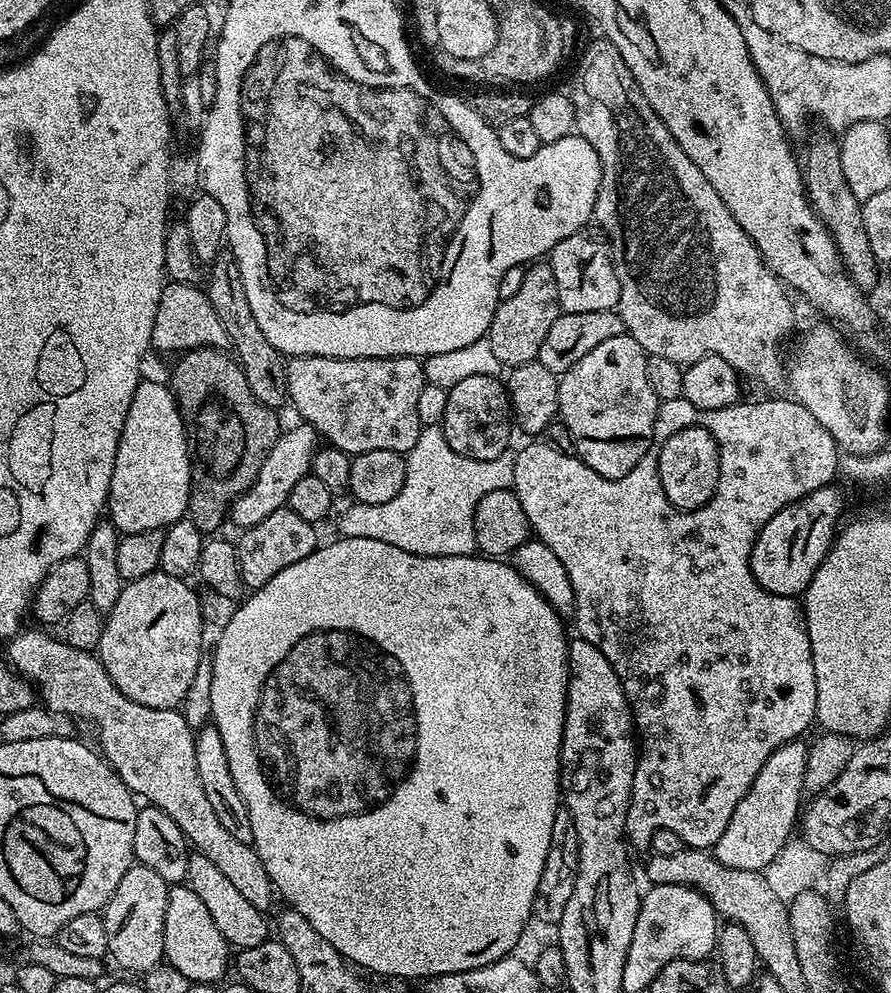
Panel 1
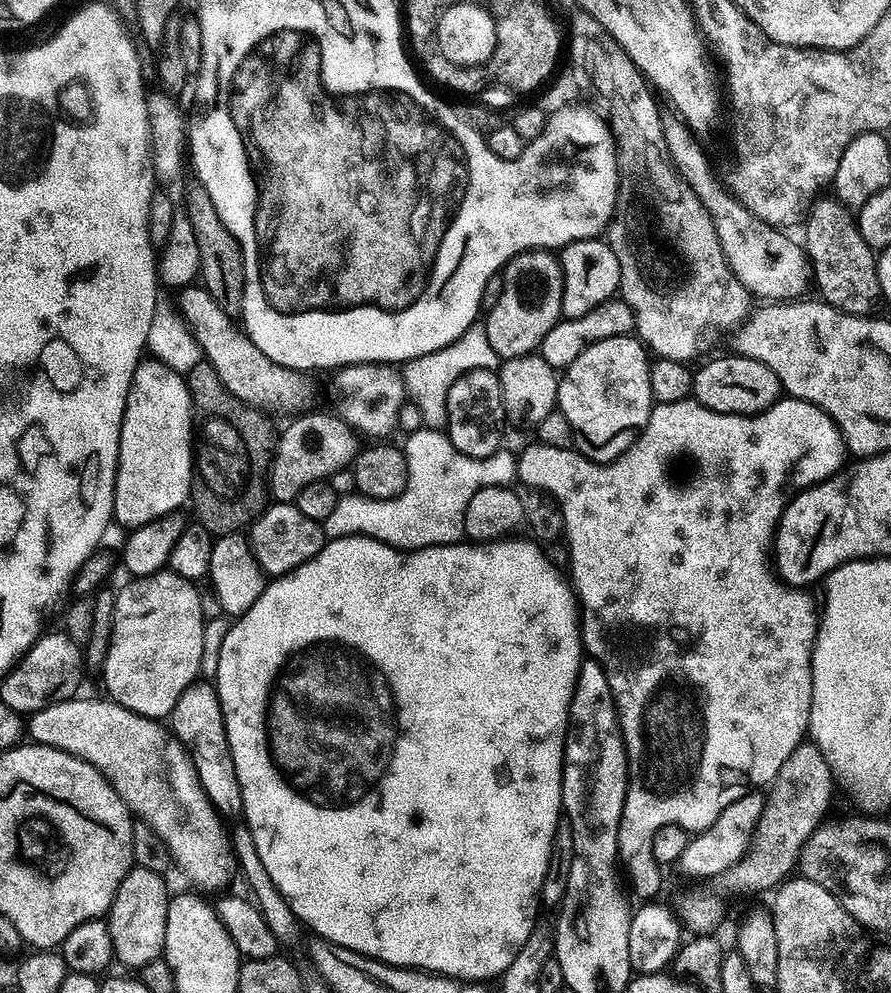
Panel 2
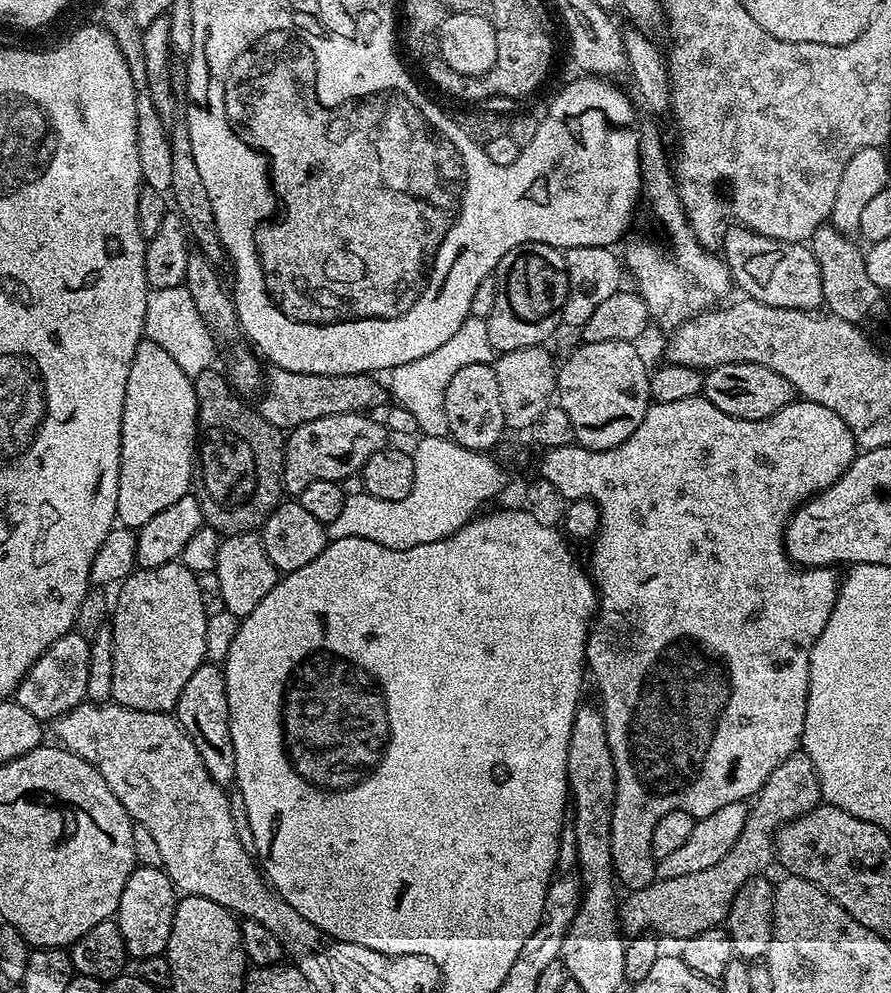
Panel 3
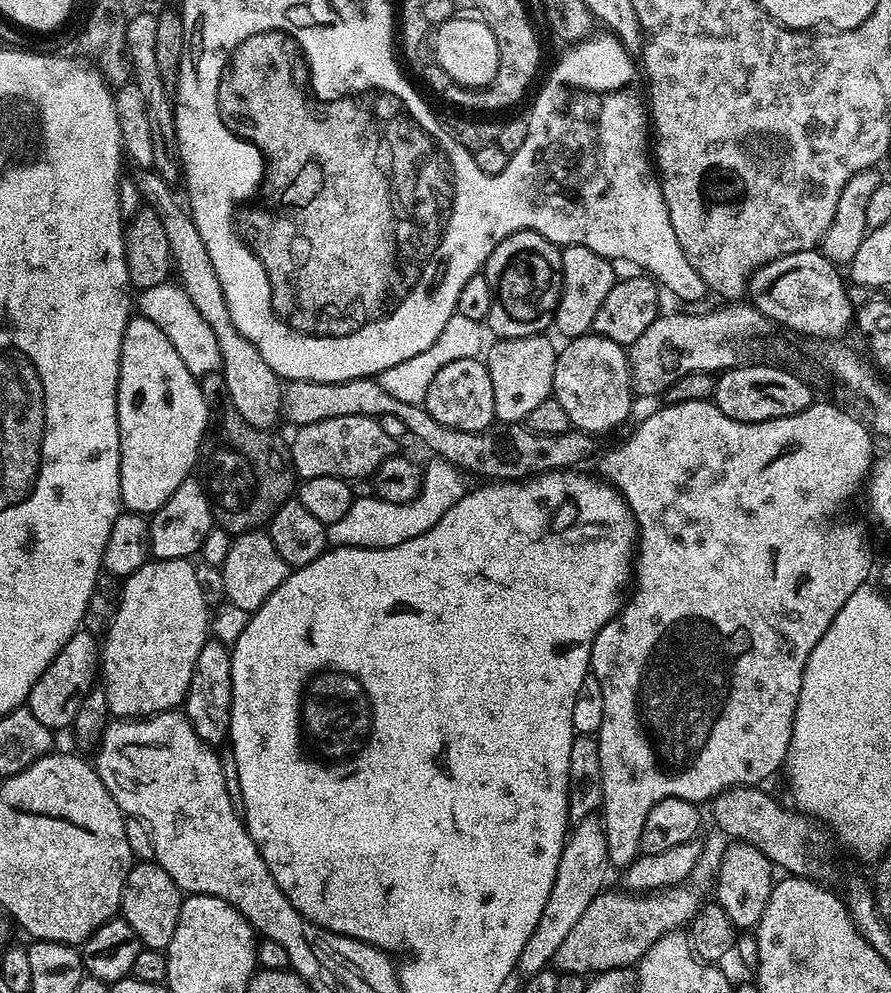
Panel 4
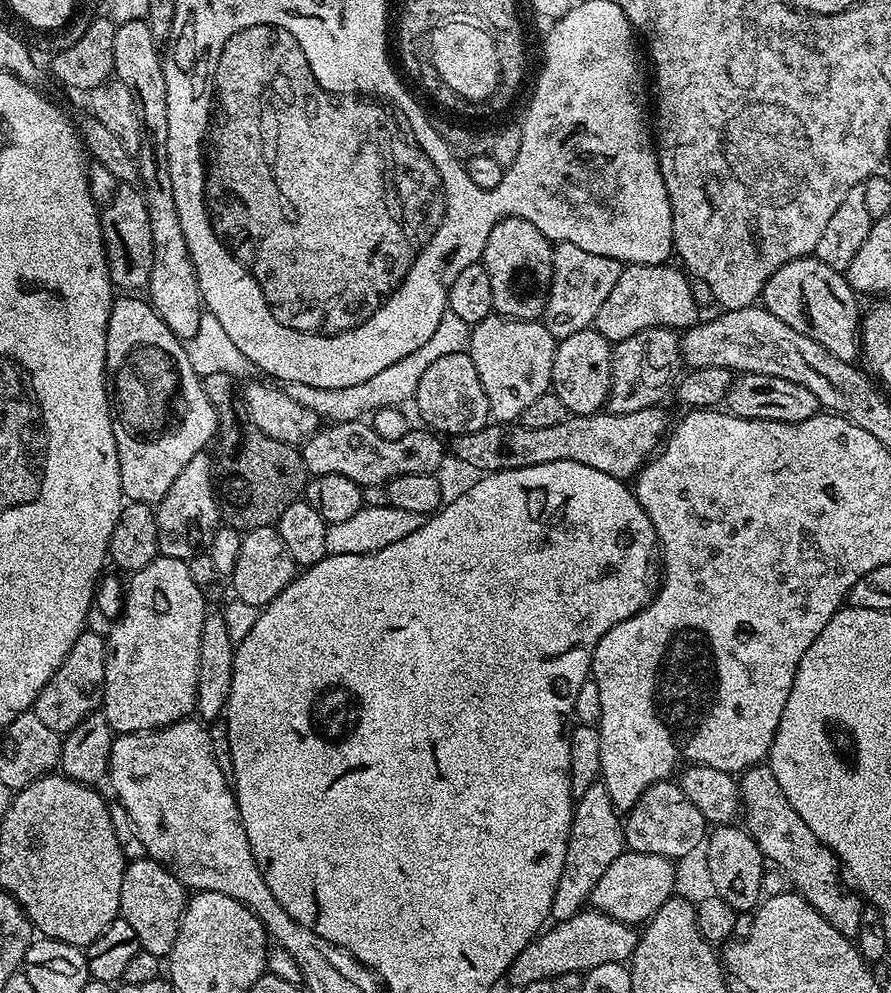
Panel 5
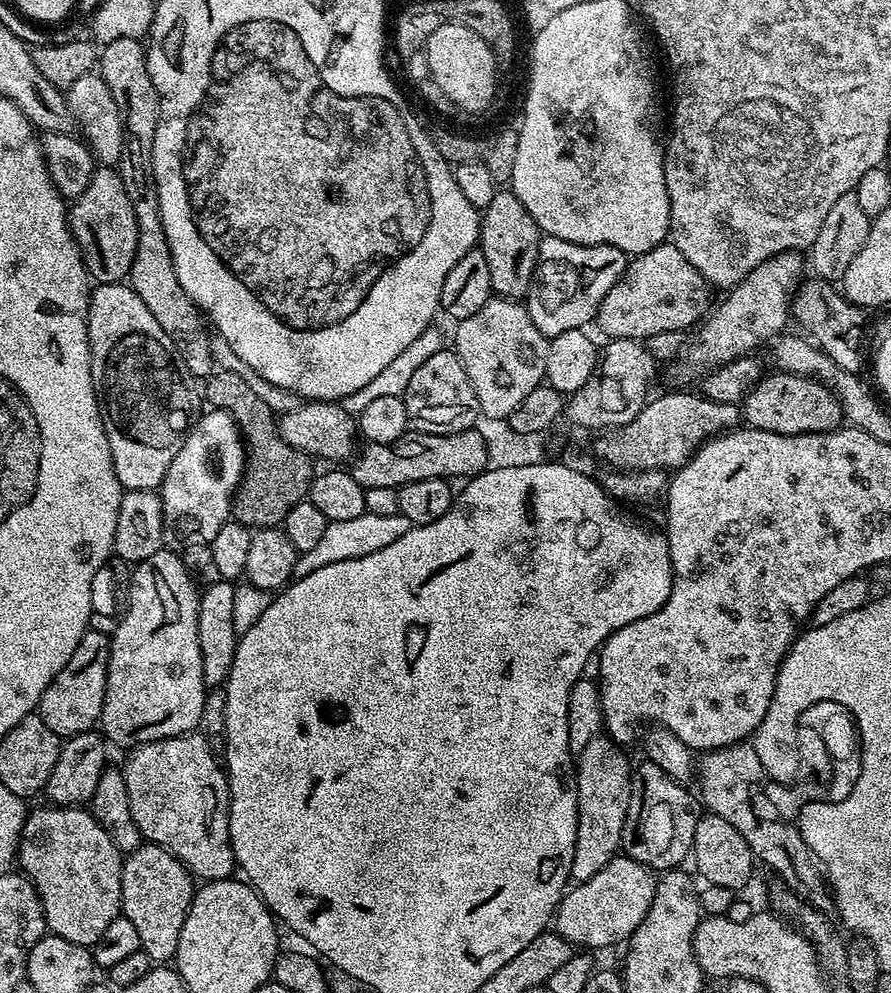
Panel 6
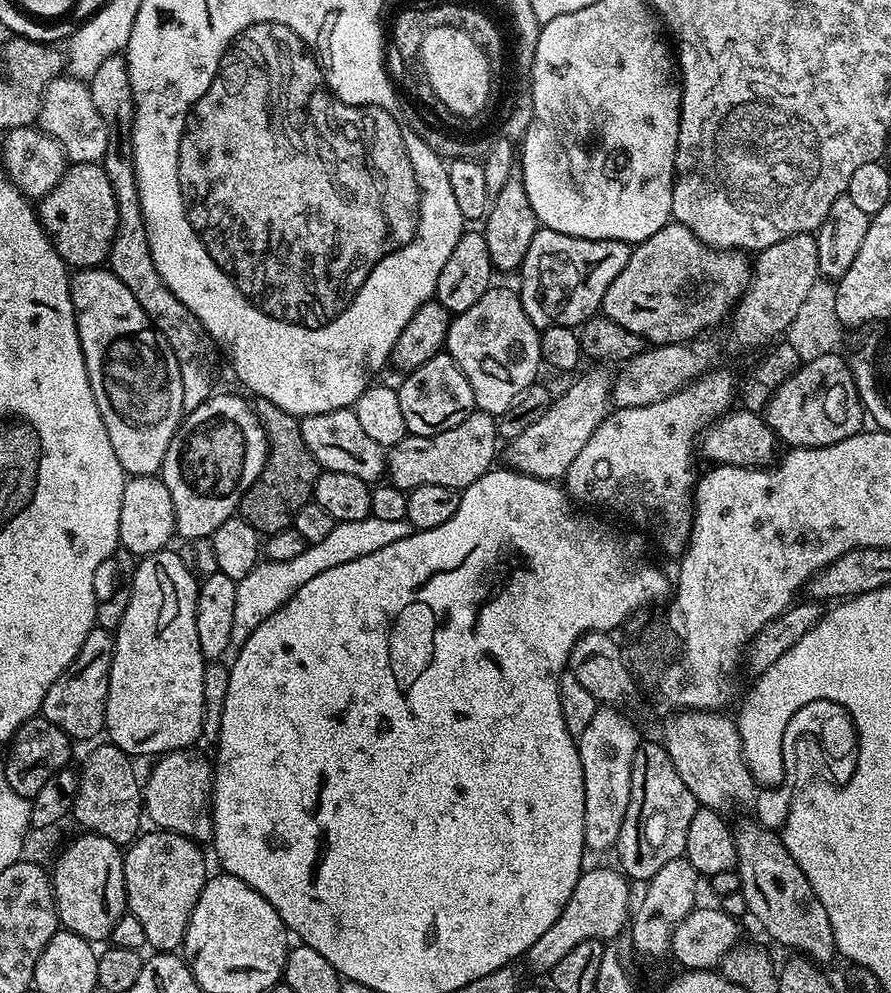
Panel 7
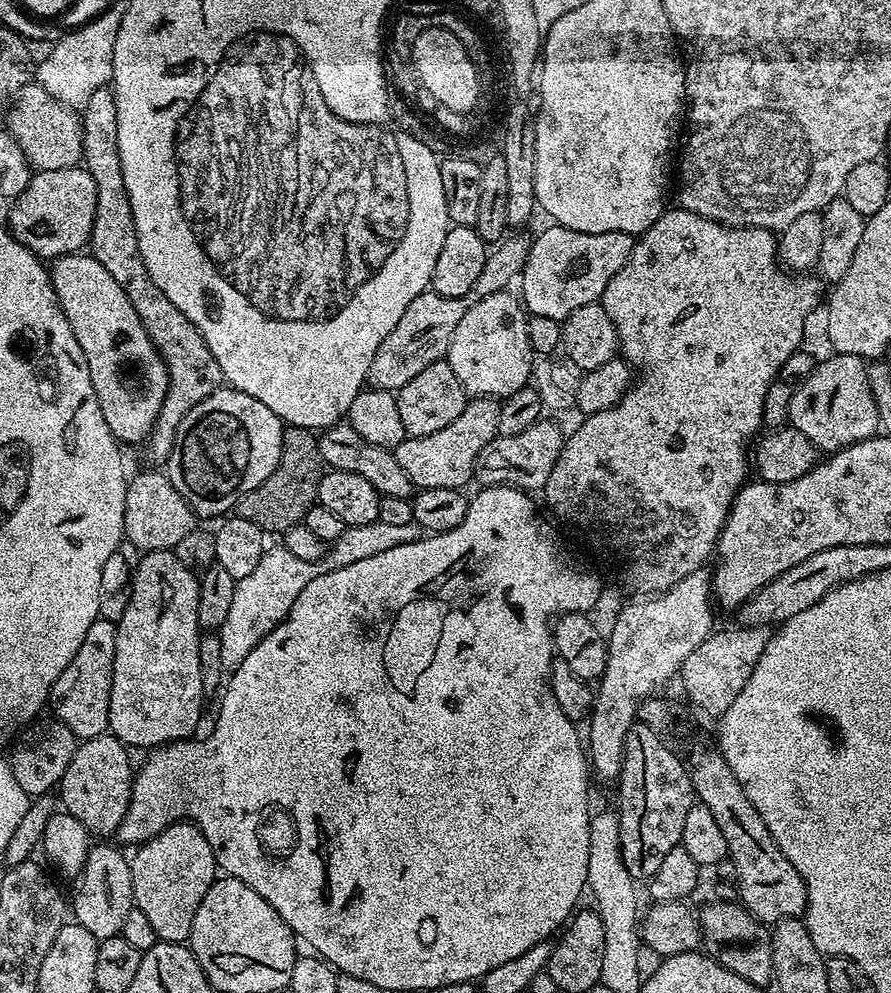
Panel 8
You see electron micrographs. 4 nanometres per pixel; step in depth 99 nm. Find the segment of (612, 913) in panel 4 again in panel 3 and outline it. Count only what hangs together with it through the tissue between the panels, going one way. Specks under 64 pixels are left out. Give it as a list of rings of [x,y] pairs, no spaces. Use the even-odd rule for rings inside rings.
[[[802,750],[794,751],[786,762],[774,766],[774,774],[751,801],[746,826],[738,834],[738,842],[719,862],[698,874],[682,874],[682,878],[656,878],[642,890],[628,892],[618,908],[618,923],[629,937],[641,934],[673,936],[676,942],[689,940],[702,930],[721,927],[727,921],[728,911],[734,902],[734,894],[747,880],[761,875],[764,867],[774,860],[774,841],[777,832],[790,820],[805,816],[821,803],[820,783],[816,767]]]

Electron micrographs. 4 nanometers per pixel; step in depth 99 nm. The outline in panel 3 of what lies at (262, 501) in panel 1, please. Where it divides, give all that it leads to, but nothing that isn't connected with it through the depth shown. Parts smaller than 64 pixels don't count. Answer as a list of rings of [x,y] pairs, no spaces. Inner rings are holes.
[[[362,412],[350,414],[334,414],[330,418],[314,418],[314,422],[306,422],[302,426],[291,429],[287,433],[284,445],[284,492],[298,494],[306,490],[306,486],[315,480],[334,480],[343,482],[348,475],[360,473],[367,460],[378,454],[389,443],[390,433],[379,419],[371,420],[371,415]]]

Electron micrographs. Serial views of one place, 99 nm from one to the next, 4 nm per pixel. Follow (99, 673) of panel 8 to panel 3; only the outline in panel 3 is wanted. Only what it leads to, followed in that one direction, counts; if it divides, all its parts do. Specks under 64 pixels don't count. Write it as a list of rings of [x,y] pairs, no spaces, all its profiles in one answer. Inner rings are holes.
[[[67,632],[58,642],[54,642],[30,666],[30,670],[20,680],[14,699],[25,710],[30,710],[34,718],[41,722],[55,722],[62,714],[74,710],[86,700],[86,678],[90,675],[89,637],[81,632]]]

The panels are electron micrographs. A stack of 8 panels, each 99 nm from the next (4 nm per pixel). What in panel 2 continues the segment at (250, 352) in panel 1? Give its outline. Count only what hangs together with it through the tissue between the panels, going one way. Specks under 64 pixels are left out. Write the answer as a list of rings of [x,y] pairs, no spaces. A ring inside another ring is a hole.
[[[199,184],[193,185],[193,189],[189,192],[184,211],[190,218],[197,235],[201,283],[218,306],[221,306],[229,317],[237,319],[243,313],[244,307],[245,270],[241,246],[237,239],[226,230],[225,224],[214,208],[214,202]]]

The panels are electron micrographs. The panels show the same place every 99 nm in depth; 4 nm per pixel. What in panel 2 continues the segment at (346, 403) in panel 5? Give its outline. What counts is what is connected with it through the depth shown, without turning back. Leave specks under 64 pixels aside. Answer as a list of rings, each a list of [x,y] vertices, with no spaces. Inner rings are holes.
[[[483,323],[471,324],[461,336],[454,338],[454,342],[450,342],[450,346],[442,346],[442,350],[434,350],[430,354],[422,354],[403,365],[407,399],[422,410],[427,427],[443,429],[448,423],[446,394],[450,394],[450,386],[454,386],[454,382],[458,382],[458,378],[462,378],[462,374],[470,370],[496,372],[501,363],[500,356],[494,354],[494,346],[490,346],[490,338],[486,338]]]

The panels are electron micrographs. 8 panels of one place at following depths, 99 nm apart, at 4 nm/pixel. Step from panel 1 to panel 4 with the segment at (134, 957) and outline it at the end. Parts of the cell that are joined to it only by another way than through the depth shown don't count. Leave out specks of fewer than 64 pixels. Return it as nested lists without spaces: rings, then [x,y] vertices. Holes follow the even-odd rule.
[[[155,862],[133,863],[124,883],[124,893],[120,899],[122,919],[138,934],[141,945],[157,950],[167,949],[170,938],[174,938],[174,926],[178,926],[178,914],[182,903],[182,893],[174,878],[166,874],[163,866]]]

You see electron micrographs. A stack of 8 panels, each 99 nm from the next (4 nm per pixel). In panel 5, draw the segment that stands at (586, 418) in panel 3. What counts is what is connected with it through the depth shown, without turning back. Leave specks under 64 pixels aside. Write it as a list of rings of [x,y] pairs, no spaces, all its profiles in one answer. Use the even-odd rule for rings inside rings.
[[[595,327],[578,330],[578,334],[570,334],[557,343],[551,391],[562,400],[569,413],[590,416],[607,405],[612,385],[612,349],[613,345]]]

